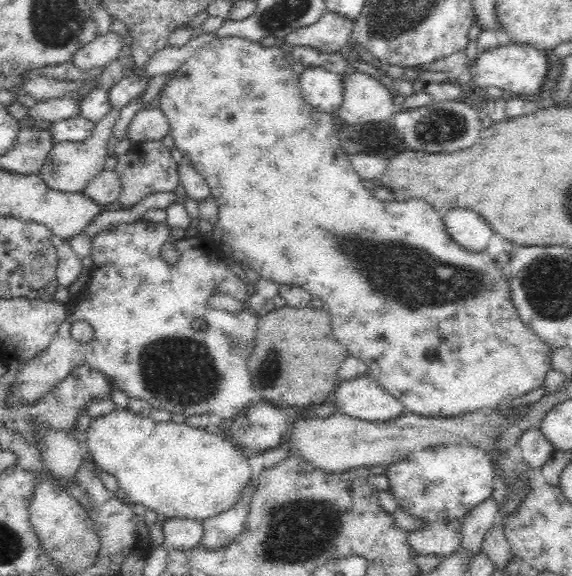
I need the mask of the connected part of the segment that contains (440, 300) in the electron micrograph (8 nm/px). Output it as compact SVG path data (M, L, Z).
M224 37L224 38L211 38L205 45L202 45L196 52L186 61L183 66L180 66L180 69L173 74L173 77L167 81L167 83L162 86L163 89L160 91L159 98L157 100L157 105L160 107L160 111L164 113L164 117L168 119L168 128L169 133L174 139L174 144L176 148L184 156L184 161L188 164L194 166L194 168L204 177L204 180L208 183L210 187L210 195L216 201L218 205L218 216L216 222L213 224L213 235L217 241L224 241L226 244L230 244L232 250L234 251L234 256L238 258L239 261L244 263L244 266L247 266L254 270L254 273L258 273L259 277L266 280L271 280L271 282L277 283L278 285L294 285L299 286L303 290L306 290L311 297L316 297L322 301L323 304L328 306L328 314L332 316L332 330L334 330L334 336L338 338L338 342L342 342L348 352L369 366L368 374L372 378L375 378L380 386L393 397L396 398L396 401L400 402L403 405L404 413L416 414L424 417L458 417L464 416L468 413L473 413L480 409L488 409L501 407L513 402L516 397L521 397L542 386L544 378L546 378L546 372L551 369L551 358L553 350L550 349L544 342L541 342L541 339L538 338L536 334L528 327L525 326L520 319L518 319L518 314L514 304L511 300L511 293L508 284L508 278L502 276L502 272L499 268L496 268L495 260L492 259L490 252L488 250L480 251L477 253L472 253L466 251L466 249L460 247L446 231L446 225L442 219L442 213L430 203L426 202L424 199L420 198L411 198L405 201L383 201L380 200L369 190L367 190L364 185L362 185L361 178L358 176L358 173L352 168L352 163L348 159L348 153L344 150L344 147L341 145L340 137L337 135L337 131L332 125L332 114L323 113L320 111L314 110L314 107L308 102L305 102L304 97L302 97L300 92L299 85L299 75L294 72L291 68L292 61L289 58L289 55L286 55L283 51L283 47L275 44L272 46L262 46L259 42L252 42L246 40L245 38L240 37Z

